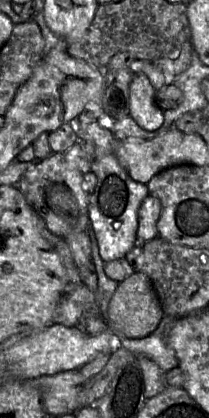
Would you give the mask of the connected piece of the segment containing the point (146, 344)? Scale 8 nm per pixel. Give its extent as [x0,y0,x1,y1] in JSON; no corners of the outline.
[119,314,178,372]

